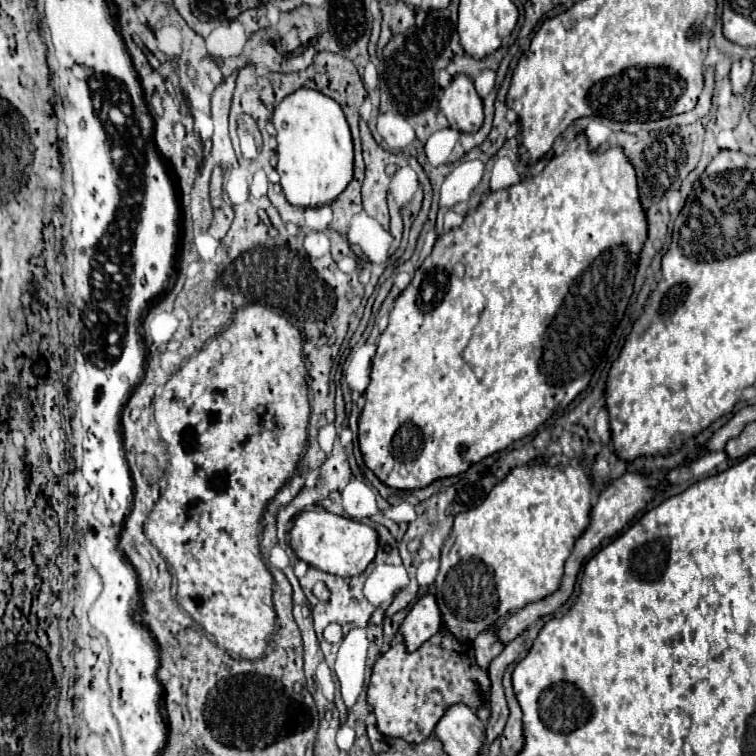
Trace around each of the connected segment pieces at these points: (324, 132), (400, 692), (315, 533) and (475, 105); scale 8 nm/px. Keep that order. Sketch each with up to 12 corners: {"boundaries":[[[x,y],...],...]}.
{"boundaries":[[[301,87],[275,105],[291,205],[331,203],[353,179],[339,103]],[[441,629],[393,643],[367,703],[381,735],[421,743],[449,705],[477,709],[489,677]],[[305,509],[289,545],[301,561],[361,575],[378,550],[365,523]],[[467,75],[443,89],[439,111],[449,127],[475,133],[483,101]]]}

